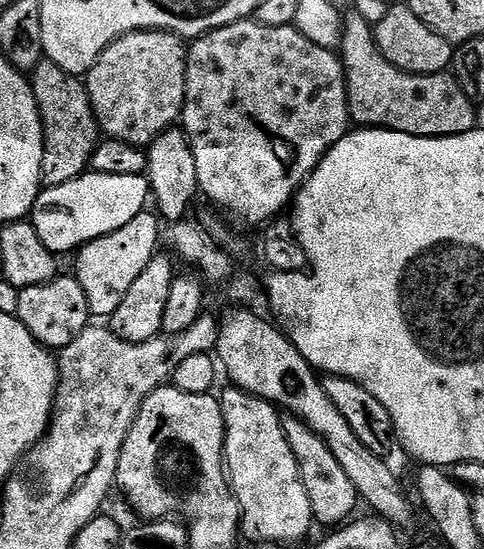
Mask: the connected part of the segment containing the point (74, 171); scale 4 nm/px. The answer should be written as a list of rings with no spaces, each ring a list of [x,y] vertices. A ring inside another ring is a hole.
[[[47,59],[31,70],[30,80],[40,108],[40,121],[44,125],[44,154],[40,180],[45,186],[70,183],[70,179],[78,179],[82,174],[89,172],[92,156],[96,153],[96,146],[102,137],[100,125],[96,122],[90,103],[88,86],[79,76],[62,71],[62,67],[58,67],[53,61]]]

